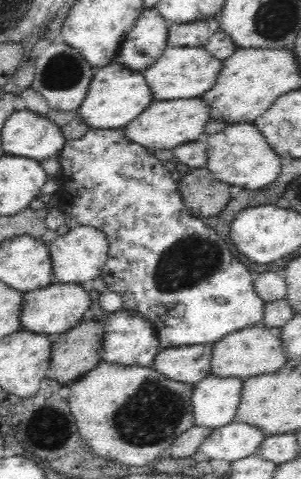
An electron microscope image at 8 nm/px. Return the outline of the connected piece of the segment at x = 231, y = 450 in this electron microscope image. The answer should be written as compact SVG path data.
M234 421L214 430L200 446L199 451L212 460L225 460L229 463L244 457L258 454L266 436L247 423Z

